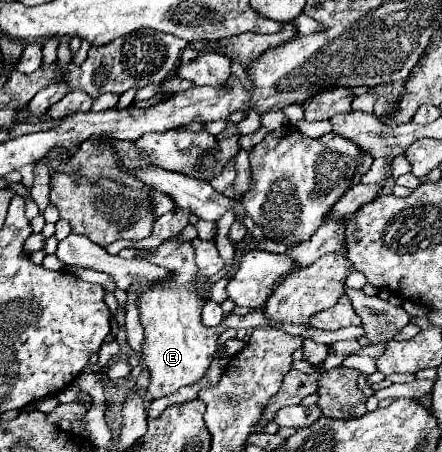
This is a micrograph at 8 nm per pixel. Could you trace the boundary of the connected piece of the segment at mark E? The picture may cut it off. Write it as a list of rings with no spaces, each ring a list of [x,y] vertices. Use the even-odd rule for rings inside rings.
[[[180,236],[168,238],[158,248],[142,250],[146,256],[138,256],[142,260],[150,260],[156,266],[164,266],[170,270],[168,280],[158,280],[150,284],[134,282],[138,294],[138,312],[140,324],[144,326],[144,344],[140,350],[140,362],[150,372],[148,394],[152,398],[164,398],[172,392],[178,392],[182,386],[196,384],[208,372],[208,366],[218,350],[218,336],[230,328],[258,328],[266,326],[270,320],[260,310],[252,310],[246,316],[228,316],[222,320],[218,328],[206,328],[200,320],[204,296],[198,292],[198,266],[194,264],[194,248],[190,242],[180,242]]]

